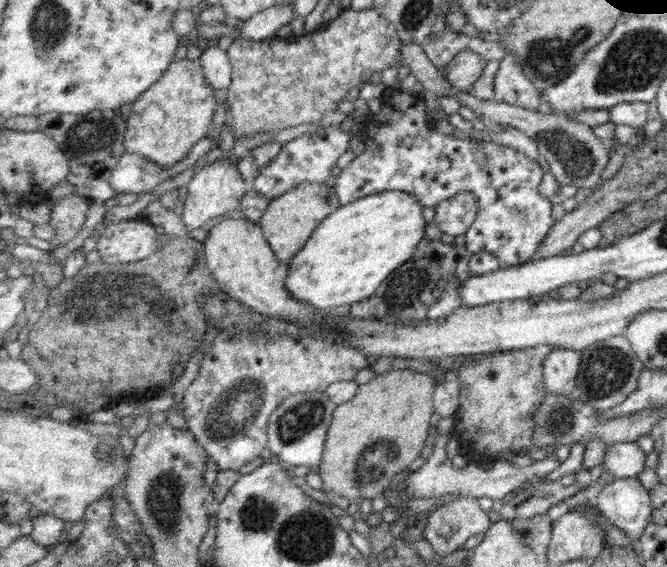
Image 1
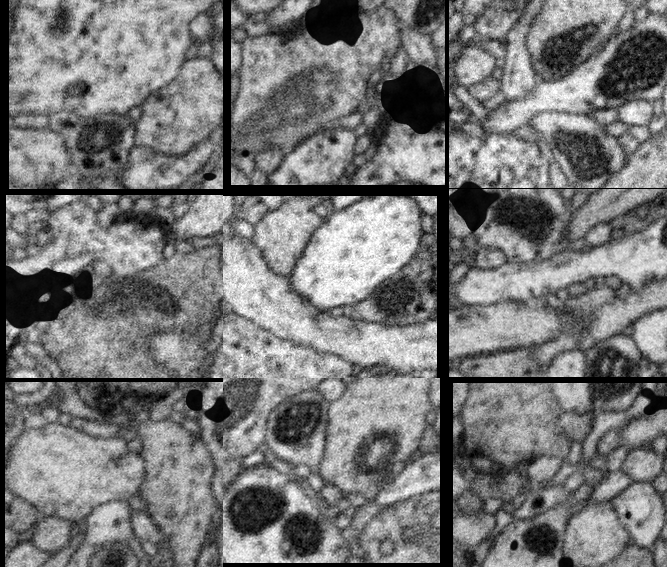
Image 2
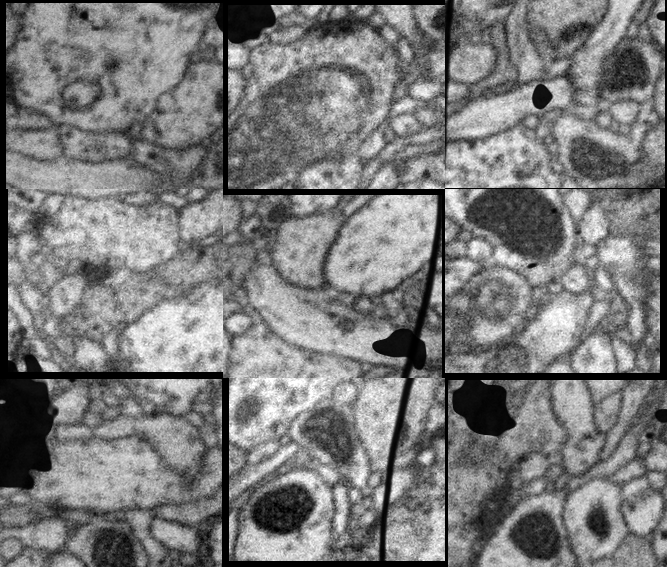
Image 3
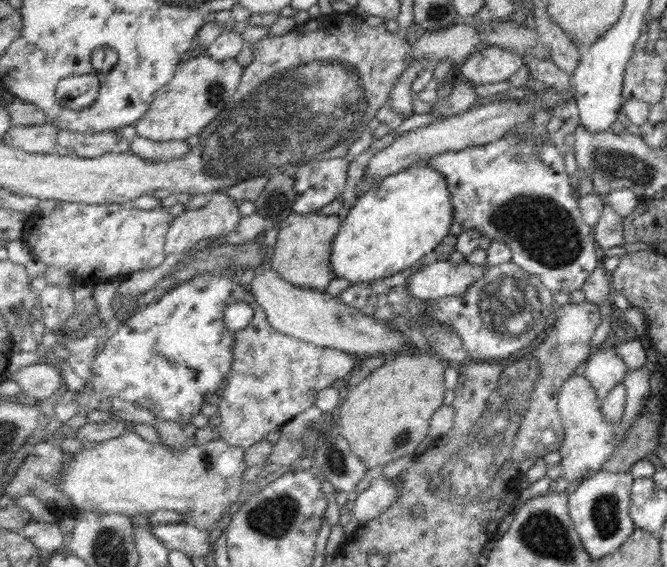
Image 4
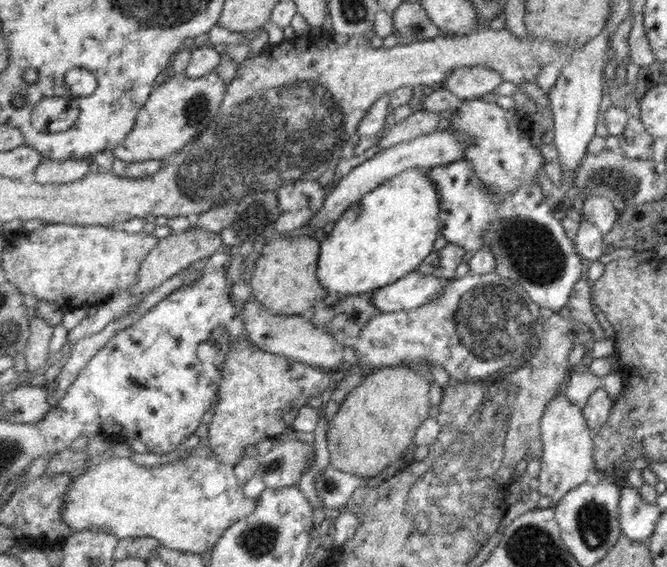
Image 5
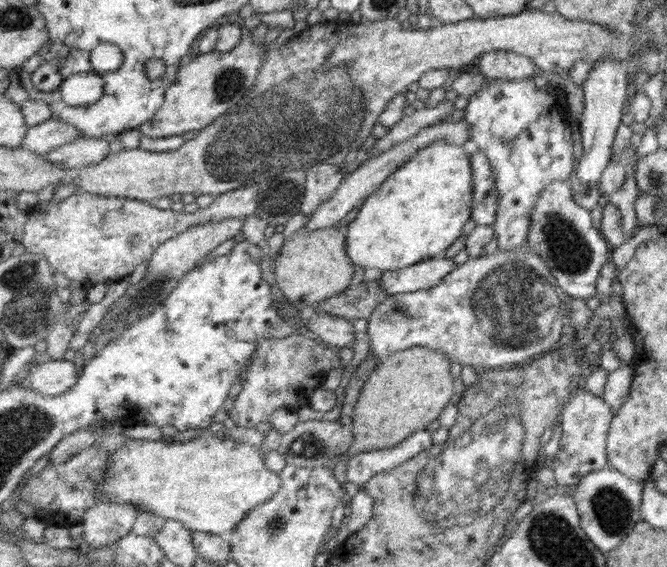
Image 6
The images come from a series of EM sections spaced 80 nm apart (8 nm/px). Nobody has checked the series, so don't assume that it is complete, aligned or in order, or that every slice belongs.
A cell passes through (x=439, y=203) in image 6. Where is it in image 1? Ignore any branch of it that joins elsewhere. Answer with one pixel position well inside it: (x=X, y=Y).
(x=360, y=244)

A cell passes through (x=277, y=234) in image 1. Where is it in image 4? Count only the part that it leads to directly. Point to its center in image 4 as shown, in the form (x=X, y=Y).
(x=302, y=255)

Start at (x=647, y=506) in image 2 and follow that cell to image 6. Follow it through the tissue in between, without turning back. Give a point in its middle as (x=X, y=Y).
(x=661, y=511)

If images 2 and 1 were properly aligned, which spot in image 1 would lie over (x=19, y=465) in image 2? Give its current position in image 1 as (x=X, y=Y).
(x=14, y=461)

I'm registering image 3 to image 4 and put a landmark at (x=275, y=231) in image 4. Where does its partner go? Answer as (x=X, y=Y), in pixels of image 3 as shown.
(x=278, y=238)

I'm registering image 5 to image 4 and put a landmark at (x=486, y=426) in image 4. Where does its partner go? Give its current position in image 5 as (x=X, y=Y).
(x=468, y=441)

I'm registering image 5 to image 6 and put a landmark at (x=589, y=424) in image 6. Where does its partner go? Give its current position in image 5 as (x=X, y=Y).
(x=571, y=437)

